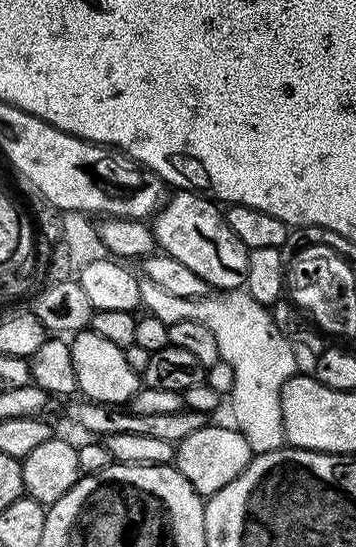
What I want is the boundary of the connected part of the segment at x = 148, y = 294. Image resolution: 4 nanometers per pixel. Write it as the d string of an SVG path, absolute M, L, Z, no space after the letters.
M140 280L141 305L150 316L172 325L185 319L205 323L217 339L219 359L233 367L233 391L229 395L234 424L245 435L252 454L272 453L284 448L287 436L281 419L281 391L290 377L296 376L295 353L291 342L277 331L271 310L257 303L246 291L223 291L206 297L169 295L157 283Z

